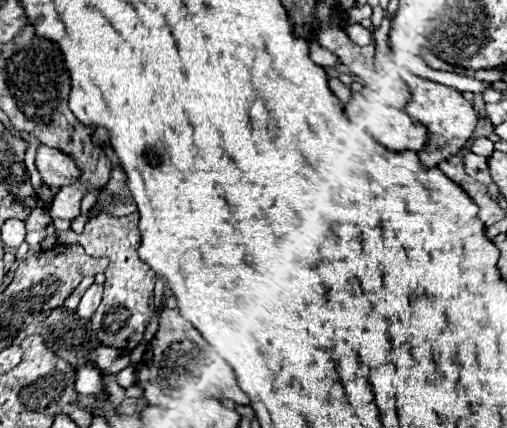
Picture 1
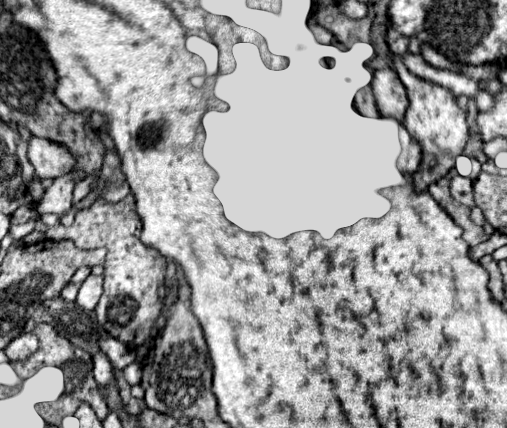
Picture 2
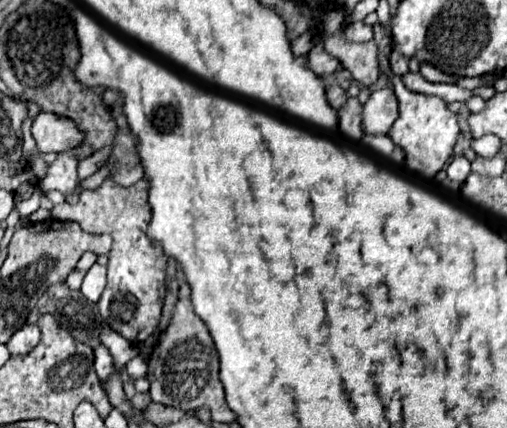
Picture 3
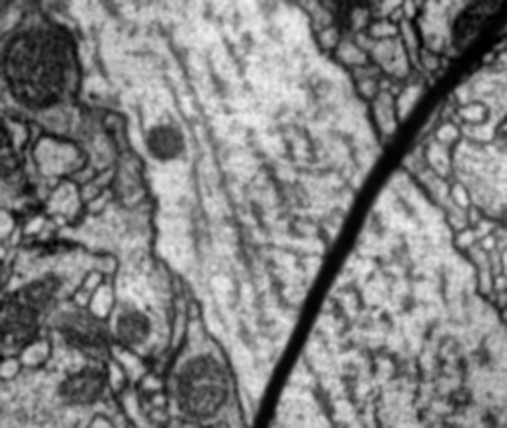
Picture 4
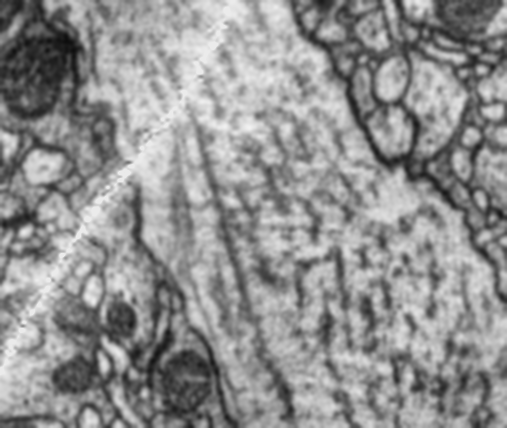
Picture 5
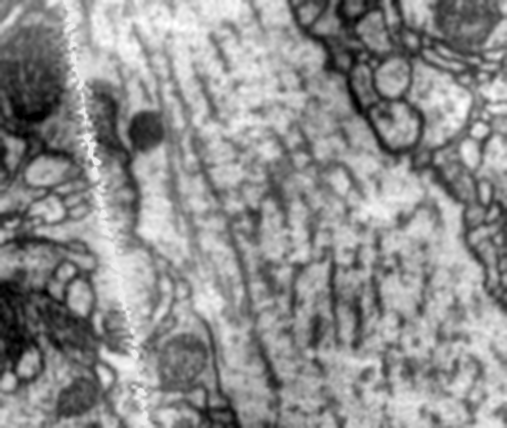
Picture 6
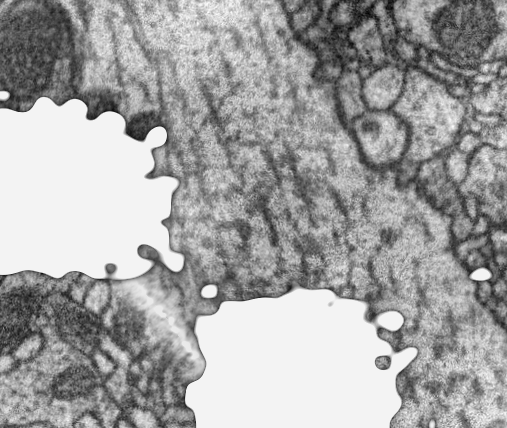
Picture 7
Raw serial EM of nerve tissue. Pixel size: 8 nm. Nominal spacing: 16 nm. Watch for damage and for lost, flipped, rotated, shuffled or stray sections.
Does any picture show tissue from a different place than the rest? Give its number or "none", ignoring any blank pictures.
none

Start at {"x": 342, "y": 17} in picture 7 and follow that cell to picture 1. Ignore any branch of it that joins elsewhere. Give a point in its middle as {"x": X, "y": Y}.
{"x": 358, "y": 34}

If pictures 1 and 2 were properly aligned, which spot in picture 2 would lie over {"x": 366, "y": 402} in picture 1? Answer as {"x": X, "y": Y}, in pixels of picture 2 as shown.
{"x": 366, "y": 418}

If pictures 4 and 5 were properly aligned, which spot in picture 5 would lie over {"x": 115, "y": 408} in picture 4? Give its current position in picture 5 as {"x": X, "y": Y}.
{"x": 103, "y": 398}

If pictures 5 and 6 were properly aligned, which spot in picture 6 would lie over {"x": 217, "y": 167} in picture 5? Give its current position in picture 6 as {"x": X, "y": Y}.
{"x": 215, "y": 170}

